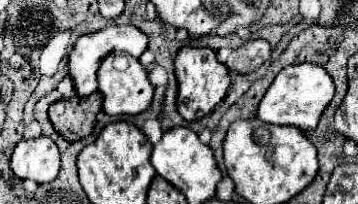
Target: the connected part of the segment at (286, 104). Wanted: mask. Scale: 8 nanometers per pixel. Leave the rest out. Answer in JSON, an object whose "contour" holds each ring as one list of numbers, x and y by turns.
{"contour":[[311,63,291,65,291,67,285,67,283,71,279,71,277,79,269,87,269,91,265,93,263,101,259,103,257,117,265,123,293,125,293,127,307,133,317,127,319,117,325,111,325,107,331,103,333,95,335,95,335,85,323,67,311,65]]}

